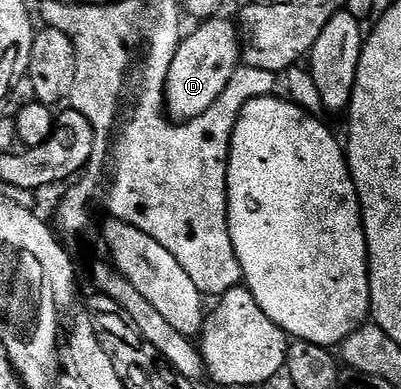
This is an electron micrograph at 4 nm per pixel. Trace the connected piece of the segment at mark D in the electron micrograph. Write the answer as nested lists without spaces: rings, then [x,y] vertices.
[[[225,17],[203,20],[197,31],[192,31],[180,40],[180,47],[174,53],[170,73],[164,90],[166,111],[173,120],[187,121],[206,113],[218,97],[230,85],[236,68],[242,63],[242,40],[237,24]]]

